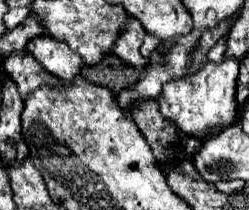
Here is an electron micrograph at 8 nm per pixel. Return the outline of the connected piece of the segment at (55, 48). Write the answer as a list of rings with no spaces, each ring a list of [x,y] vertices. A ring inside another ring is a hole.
[[[40,36],[36,40],[30,40],[28,52],[52,76],[58,76],[62,80],[72,80],[74,76],[80,74],[82,56],[78,56],[74,50],[70,50],[68,44],[54,40],[52,36]]]

